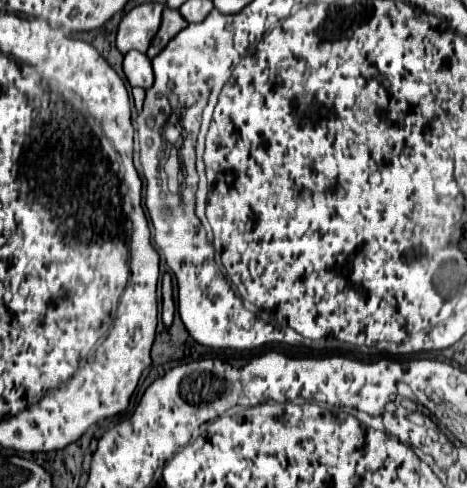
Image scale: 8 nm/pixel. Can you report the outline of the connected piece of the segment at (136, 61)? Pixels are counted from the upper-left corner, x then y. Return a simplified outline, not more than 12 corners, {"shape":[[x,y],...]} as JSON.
{"shape":[[127,52],[123,70],[131,86],[153,86],[151,60]]}

